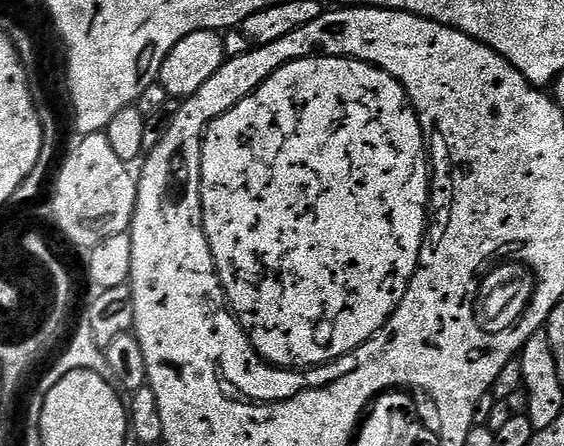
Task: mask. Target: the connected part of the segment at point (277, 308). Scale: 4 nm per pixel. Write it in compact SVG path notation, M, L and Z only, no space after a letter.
M313 56L303 58L297 62L287 62L278 72L274 72L262 85L246 100L239 102L230 112L218 116L203 131L201 144L201 208L200 213L204 221L204 231L210 244L210 252L214 256L216 270L220 274L220 283L224 285L224 297L227 298L229 307L236 315L236 321L248 334L253 348L260 353L265 362L281 368L311 368L332 362L335 358L346 356L350 351L357 350L366 340L370 340L388 323L388 318L398 308L410 280L420 264L420 249L424 246L426 223L430 218L430 158L426 153L426 135L420 127L420 118L416 109L408 98L407 92L400 87L400 82L394 80L385 70L379 70L368 62L357 62L355 58L330 58L327 56Z

